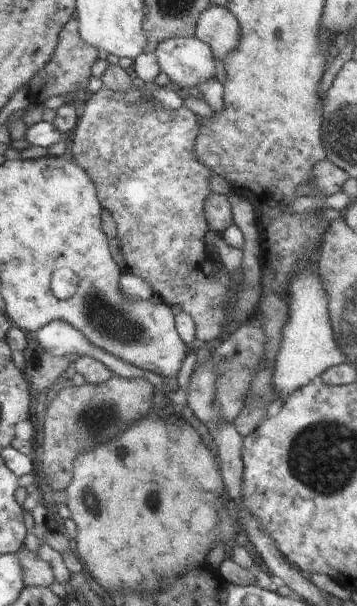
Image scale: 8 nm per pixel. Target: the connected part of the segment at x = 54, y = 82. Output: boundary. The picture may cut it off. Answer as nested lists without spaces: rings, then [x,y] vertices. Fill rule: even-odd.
[[[70,21],[59,33],[59,40],[53,56],[43,65],[43,68],[34,74],[29,81],[29,96],[31,104],[44,104],[47,96],[73,96],[77,92],[85,92],[89,78],[92,75],[93,63],[98,59],[99,52],[93,45],[88,45],[80,35],[79,22]]]

